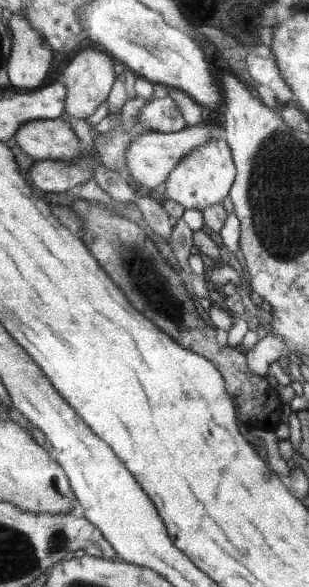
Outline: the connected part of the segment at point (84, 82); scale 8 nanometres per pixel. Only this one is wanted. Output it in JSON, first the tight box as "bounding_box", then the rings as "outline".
{"bounding_box":[61,48,116,119],"outline":[[[88,48],[73,57],[73,61],[67,65],[67,71],[63,71],[61,81],[67,89],[65,113],[73,119],[87,119],[97,111],[97,107],[106,101],[116,75],[113,71],[114,60],[98,48]]]}

